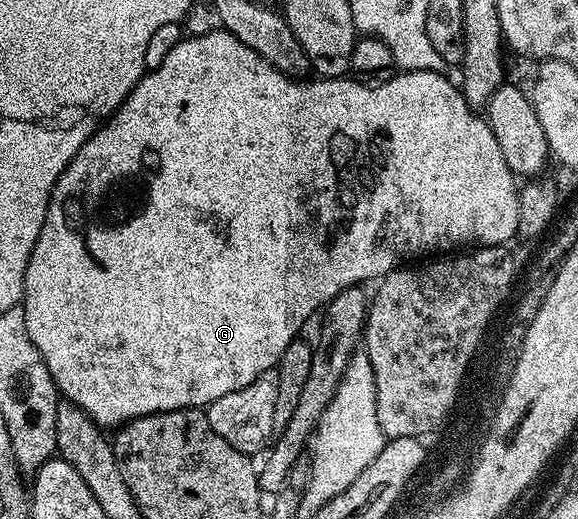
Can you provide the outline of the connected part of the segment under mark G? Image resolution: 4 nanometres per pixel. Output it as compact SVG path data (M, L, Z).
M214 27L211 33L202 33L199 37L186 37L183 41L176 42L163 55L162 62L153 69L154 66L142 74L136 87L124 99L122 106L114 112L114 116L98 126L98 130L84 142L80 151L76 151L72 163L68 163L68 167L60 175L50 196L44 227L40 227L40 235L36 239L36 247L32 247L32 255L28 259L28 267L24 275L24 295L21 306L24 311L24 321L28 323L28 335L32 338L32 343L36 343L36 351L40 351L50 372L50 378L54 381L54 386L58 389L59 394L76 407L80 407L97 425L121 427L128 421L134 421L138 417L147 417L153 413L167 413L173 409L196 409L211 405L213 401L220 399L220 395L228 395L228 391L240 391L240 387L248 387L248 383L252 383L252 379L264 375L264 371L275 368L280 355L284 355L284 347L288 347L288 343L295 341L301 334L298 332L305 327L306 320L314 312L315 316L340 291L366 283L362 281L372 280L371 282L373 282L375 279L381 279L392 270L399 268L403 259L418 259L421 258L418 257L421 253L430 252L430 255L438 255L443 251L462 251L467 247L505 246L510 243L506 241L519 236L518 190L520 185L516 180L516 175L510 170L508 163L504 163L500 143L496 143L496 135L492 135L489 121L481 112L475 111L468 104L461 88L455 82L453 85L446 73L399 71L383 85L364 85L361 81L355 81L346 75L314 79L318 81L295 79L286 77L279 69L272 67L272 63L268 63L260 54L252 51L252 47L240 43L240 39L236 39L236 35L232 35L227 29L221 27Z

